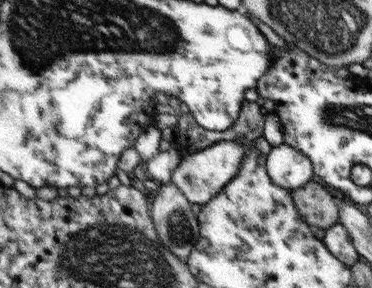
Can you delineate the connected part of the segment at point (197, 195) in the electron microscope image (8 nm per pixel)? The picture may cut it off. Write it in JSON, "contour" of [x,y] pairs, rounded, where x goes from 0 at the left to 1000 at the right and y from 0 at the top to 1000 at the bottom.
{"contour":[[[704,472],[661,493],[591,486],[546,521],[484,549],[484,563],[460,604],[462,639],[489,667],[489,681],[497,681],[511,708],[554,708],[581,670],[597,663],[624,618],[634,618],[634,601],[645,590],[645,566],[653,566],[659,514],[667,503],[677,503],[685,521],[696,521],[702,535],[712,538],[731,514],[728,500]]]}

